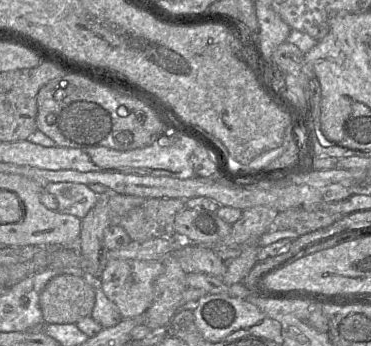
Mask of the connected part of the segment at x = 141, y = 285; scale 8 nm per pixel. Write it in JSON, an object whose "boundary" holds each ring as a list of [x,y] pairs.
{"boundary":[[[110,259],[98,284],[106,297],[117,306],[123,319],[134,318],[144,314],[150,307],[154,292],[153,284],[163,271],[162,260]]]}

